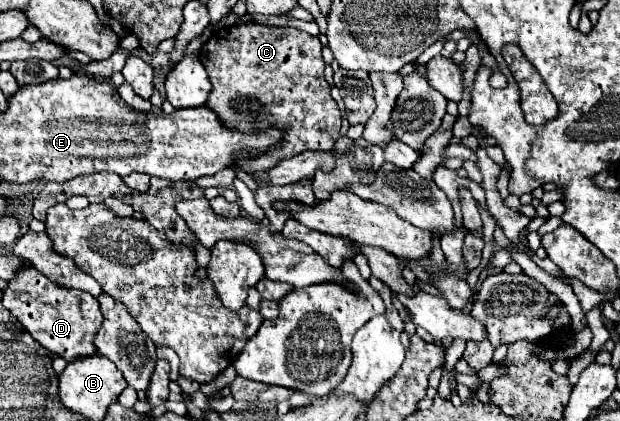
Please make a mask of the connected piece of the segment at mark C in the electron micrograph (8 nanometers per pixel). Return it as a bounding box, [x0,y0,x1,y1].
[200,23,340,175]

